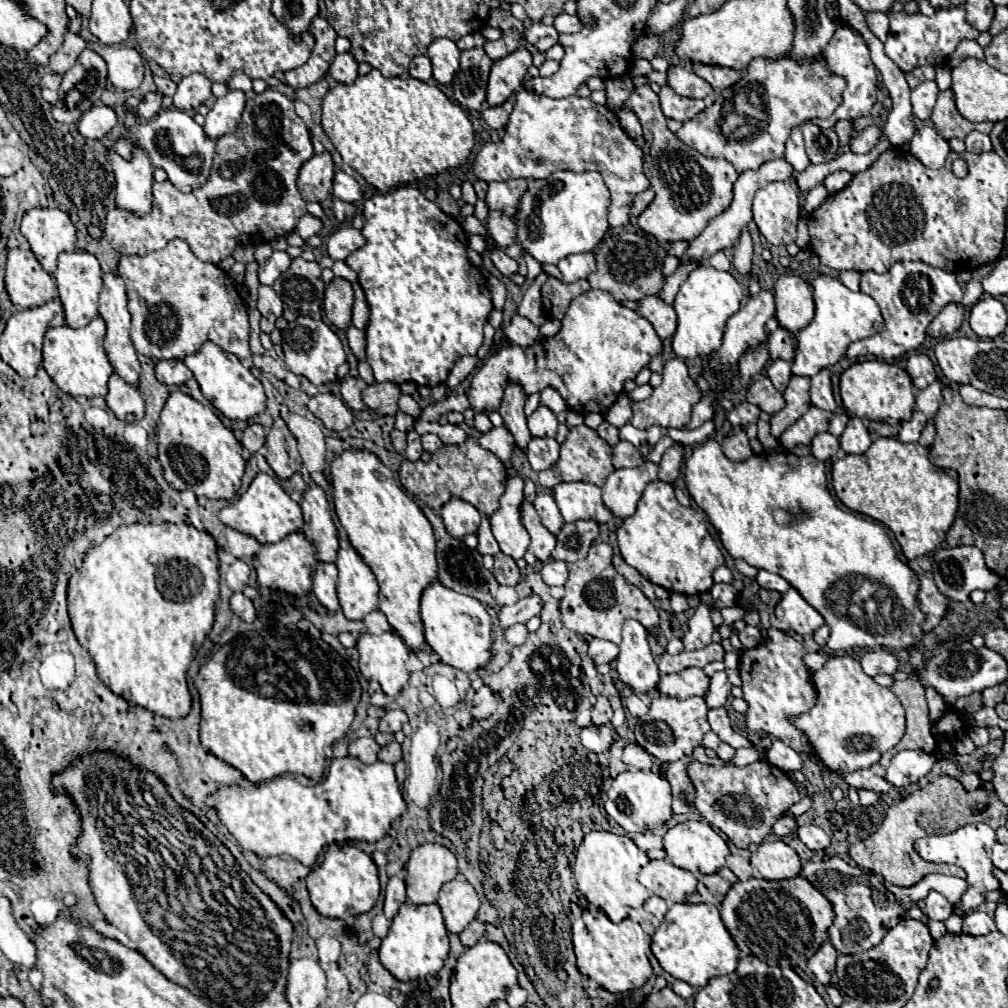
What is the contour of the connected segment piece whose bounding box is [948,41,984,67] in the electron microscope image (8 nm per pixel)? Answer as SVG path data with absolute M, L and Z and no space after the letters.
M962 41L958 47L956 47L956 51L952 53L952 57L950 57L950 67L958 67L964 59L968 59L968 57L974 57L974 59L984 59L984 49L976 43L976 41Z

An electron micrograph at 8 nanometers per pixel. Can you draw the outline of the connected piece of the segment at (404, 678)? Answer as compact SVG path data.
M362 633L356 645L360 653L360 673L366 681L378 681L388 697L394 697L408 683L408 647L394 633Z

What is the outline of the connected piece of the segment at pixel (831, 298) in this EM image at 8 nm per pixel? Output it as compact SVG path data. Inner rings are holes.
M818 275L812 281L812 295L816 303L816 315L810 321L810 325L806 325L796 335L798 349L792 363L792 375L802 375L802 377L812 377L820 369L834 365L846 353L850 343L876 335L884 327L878 303L862 291L850 291L832 275Z

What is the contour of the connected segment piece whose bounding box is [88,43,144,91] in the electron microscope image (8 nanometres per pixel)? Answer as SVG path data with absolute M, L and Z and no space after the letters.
M88 43L88 47L96 49L100 57L108 65L108 79L112 85L120 91L130 91L140 85L144 79L144 65L142 57L136 49L132 47L120 47L120 45L98 45L98 43Z

